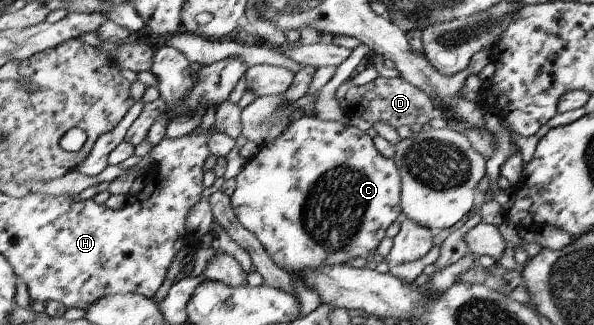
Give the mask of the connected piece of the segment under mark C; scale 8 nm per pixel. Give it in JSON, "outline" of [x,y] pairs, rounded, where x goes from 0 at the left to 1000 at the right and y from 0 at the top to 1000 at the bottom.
{"outline":[[[513,351],[487,378],[478,403],[463,431],[458,431],[456,443],[438,449],[434,471],[424,489],[416,492],[409,523],[397,548],[397,582],[387,603],[396,665],[419,714],[424,714],[436,735],[436,745],[443,751],[456,788],[456,800],[487,843],[503,843],[507,834],[535,828],[547,815],[577,812],[594,800],[594,794],[626,797],[635,757],[648,732],[648,711],[677,655],[673,643],[675,538],[665,495],[645,483],[631,458],[626,425],[614,403],[608,403],[588,378],[540,369],[534,354]]]}

